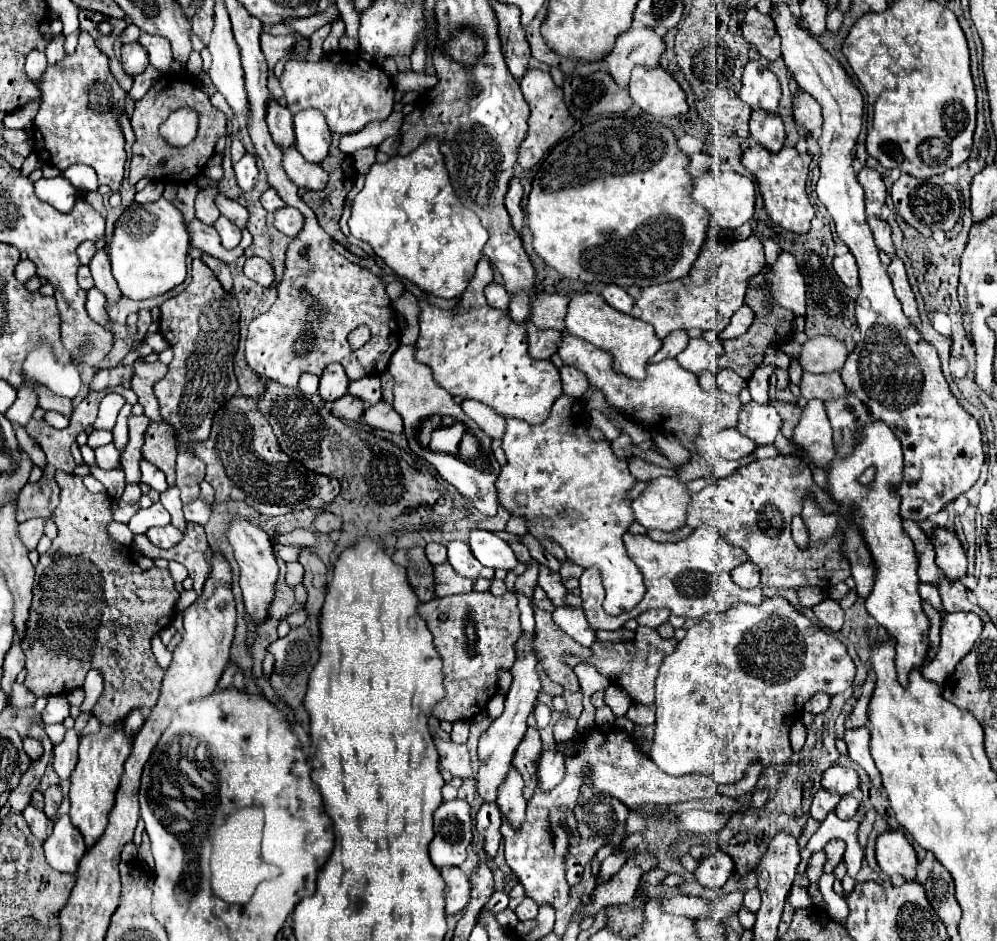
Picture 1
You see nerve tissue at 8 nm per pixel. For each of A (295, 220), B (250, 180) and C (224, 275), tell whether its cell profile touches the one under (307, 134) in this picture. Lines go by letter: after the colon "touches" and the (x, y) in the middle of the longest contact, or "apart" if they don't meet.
A: apart
B: apart
C: apart

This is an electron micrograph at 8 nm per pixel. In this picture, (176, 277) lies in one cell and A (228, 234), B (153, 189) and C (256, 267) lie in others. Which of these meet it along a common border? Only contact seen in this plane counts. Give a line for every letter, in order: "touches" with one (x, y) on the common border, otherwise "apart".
A: apart
B: touches (148, 202)
C: apart

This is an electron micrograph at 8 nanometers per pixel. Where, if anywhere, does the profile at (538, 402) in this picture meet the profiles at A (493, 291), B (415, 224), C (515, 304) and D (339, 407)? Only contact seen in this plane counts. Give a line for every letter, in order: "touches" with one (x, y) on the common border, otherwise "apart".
A: touches (488, 302)
B: touches (471, 277)
C: touches (511, 319)
D: apart

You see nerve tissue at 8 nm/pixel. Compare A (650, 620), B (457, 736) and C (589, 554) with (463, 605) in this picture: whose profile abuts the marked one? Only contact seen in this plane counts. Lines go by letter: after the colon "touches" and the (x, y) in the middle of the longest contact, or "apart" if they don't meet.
A: apart
B: touches (461, 720)
C: apart

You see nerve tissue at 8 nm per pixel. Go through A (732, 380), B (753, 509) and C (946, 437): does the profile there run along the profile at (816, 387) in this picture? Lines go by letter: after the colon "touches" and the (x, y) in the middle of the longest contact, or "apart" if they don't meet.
A: apart
B: apart
C: touches (846, 387)

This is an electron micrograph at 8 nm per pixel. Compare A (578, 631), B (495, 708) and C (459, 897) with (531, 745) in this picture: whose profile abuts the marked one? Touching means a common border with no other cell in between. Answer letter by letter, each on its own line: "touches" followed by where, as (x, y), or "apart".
A: apart
B: apart
C: apart

